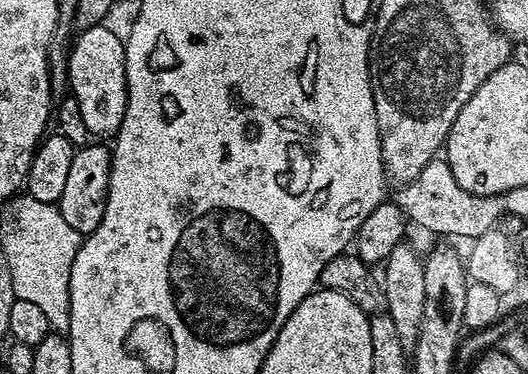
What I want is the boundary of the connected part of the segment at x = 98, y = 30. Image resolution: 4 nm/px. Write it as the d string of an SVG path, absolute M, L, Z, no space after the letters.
M109 25L84 28L74 38L69 59L69 90L71 98L79 101L79 113L83 113L90 136L112 136L119 130L129 104L125 44Z

